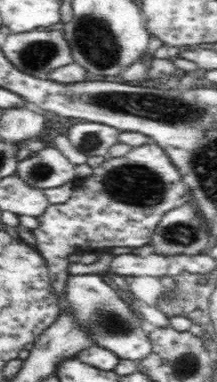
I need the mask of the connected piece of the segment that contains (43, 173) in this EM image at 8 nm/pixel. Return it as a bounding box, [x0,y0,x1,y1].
[16,144,83,190]

